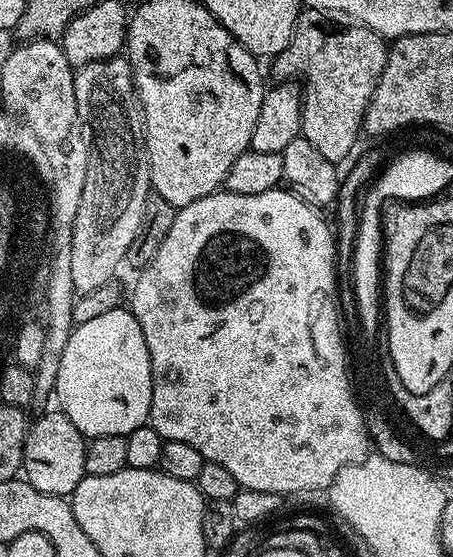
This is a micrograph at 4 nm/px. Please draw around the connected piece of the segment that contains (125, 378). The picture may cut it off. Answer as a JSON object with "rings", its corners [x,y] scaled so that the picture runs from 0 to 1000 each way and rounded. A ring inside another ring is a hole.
{"rings":[[[274,551],[236,557],[236,564],[219,564],[219,571],[201,571],[161,589],[130,655],[121,716],[135,724],[128,725],[132,738],[143,741],[143,749],[172,768],[181,783],[280,785],[289,772],[307,772],[307,765],[327,761],[336,698],[338,673],[325,614],[291,558]]]}

